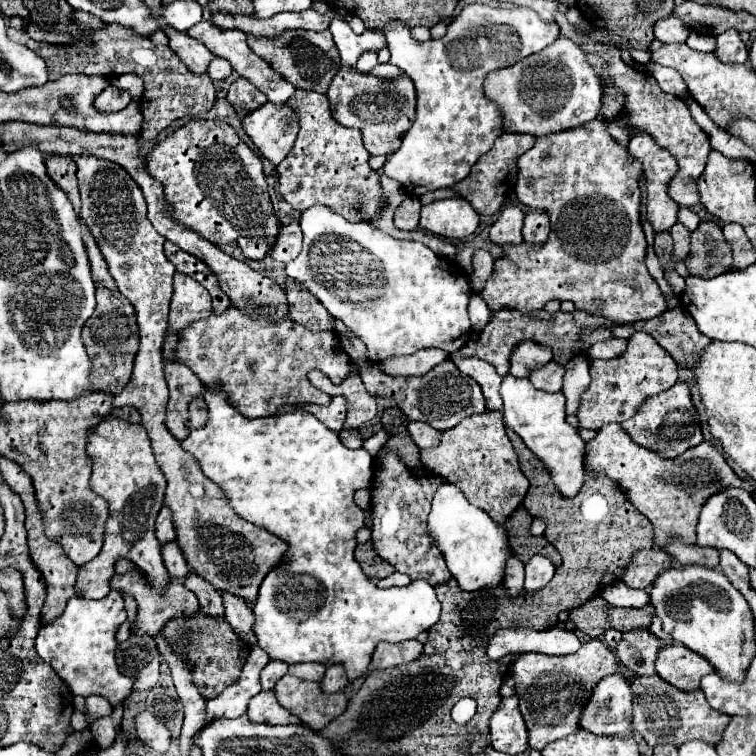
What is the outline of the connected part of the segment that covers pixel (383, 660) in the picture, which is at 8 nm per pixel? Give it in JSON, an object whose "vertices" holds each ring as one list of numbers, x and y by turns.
{"vertices":[[405,641,405,643,379,643,371,667,373,669,387,669,387,667,397,667,409,661,419,659,423,653,423,645,419,641]]}

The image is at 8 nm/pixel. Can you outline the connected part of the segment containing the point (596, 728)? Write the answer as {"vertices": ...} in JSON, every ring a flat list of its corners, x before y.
{"vertices":[[617,673,601,679,581,715,581,729,595,735,629,735,633,729,633,695,629,683]]}

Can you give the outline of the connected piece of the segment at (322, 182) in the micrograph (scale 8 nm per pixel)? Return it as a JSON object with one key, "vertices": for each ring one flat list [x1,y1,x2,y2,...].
{"vertices":[[297,89,287,105,297,113,299,135,287,159,277,167,281,197,301,213,319,203,351,223,371,223,383,211,385,195,379,173,369,167,361,133,333,119,327,95]]}

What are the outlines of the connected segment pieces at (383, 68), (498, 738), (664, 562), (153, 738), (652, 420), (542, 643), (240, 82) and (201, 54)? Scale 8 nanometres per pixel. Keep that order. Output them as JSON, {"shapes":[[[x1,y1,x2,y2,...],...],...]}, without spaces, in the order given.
{"shapes":[[[385,63,385,65,377,65,377,67,375,67,373,71,369,71,369,73,371,73,371,75,377,75,377,77,385,77,385,79,395,79,397,75,401,75,401,69]],[[503,697,501,705,491,717,491,745,495,751,505,751,509,755,523,753,527,745,527,727,523,715,517,707,517,697]],[[657,547,635,551,627,563,621,581,631,589,647,589,655,583,657,575,673,567,673,557]],[[143,711,137,717,135,729,137,729,139,739,145,745,149,745,151,749,155,749,157,753,167,753,169,743,171,743,171,731,161,721,157,721,149,711]],[[677,381,665,393,649,397,631,419,621,423,621,427,631,435,631,439,637,445,641,445,649,451,655,451,661,457,677,457,677,455,685,453,689,447,695,447,703,441,701,419,691,401,691,391,681,381]],[[561,625,547,629,499,629,487,643,489,659,503,659,507,655,543,653,543,655,569,655,581,647,577,635]],[[241,77,231,83,229,93,227,93,227,101,235,109,243,109,247,113,251,113,267,103,265,95,261,95,261,91,257,91,247,79,241,79]],[[165,29,165,33,169,35,169,47,179,55,179,59,197,75,205,75,209,69,209,63,213,61,213,53,203,47,203,43,197,43,195,39,189,39,187,33,179,33,179,31,169,31]]]}

